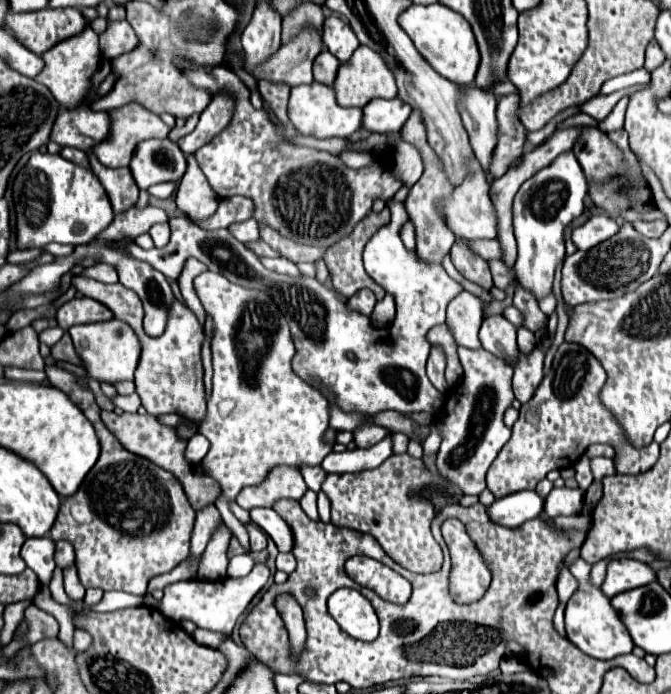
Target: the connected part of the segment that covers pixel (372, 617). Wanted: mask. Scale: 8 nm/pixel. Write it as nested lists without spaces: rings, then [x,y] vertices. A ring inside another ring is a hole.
[[[337,589],[329,597],[329,613],[339,627],[355,639],[373,641],[379,635],[375,609],[357,589]]]

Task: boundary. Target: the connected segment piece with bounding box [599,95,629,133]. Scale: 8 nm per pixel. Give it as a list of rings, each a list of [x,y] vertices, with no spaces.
[[[625,95],[617,105],[615,109],[611,111],[611,115],[599,123],[599,129],[605,131],[605,133],[611,133],[615,129],[621,129],[623,127],[623,119],[625,119],[625,111],[627,111],[627,103],[629,103],[629,95]]]

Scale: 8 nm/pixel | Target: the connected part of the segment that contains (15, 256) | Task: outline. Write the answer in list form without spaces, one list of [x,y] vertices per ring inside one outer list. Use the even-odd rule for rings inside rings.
[[[19,249],[19,251],[11,251],[9,255],[9,263],[25,263],[25,261],[31,261],[39,255],[39,249]]]

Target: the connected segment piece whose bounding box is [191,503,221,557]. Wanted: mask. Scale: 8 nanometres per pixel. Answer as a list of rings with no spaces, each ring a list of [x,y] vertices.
[[[213,503],[207,505],[205,509],[197,511],[197,521],[195,521],[193,537],[191,537],[191,555],[193,557],[197,557],[205,551],[215,529],[219,529],[219,527],[221,527],[221,515]]]

